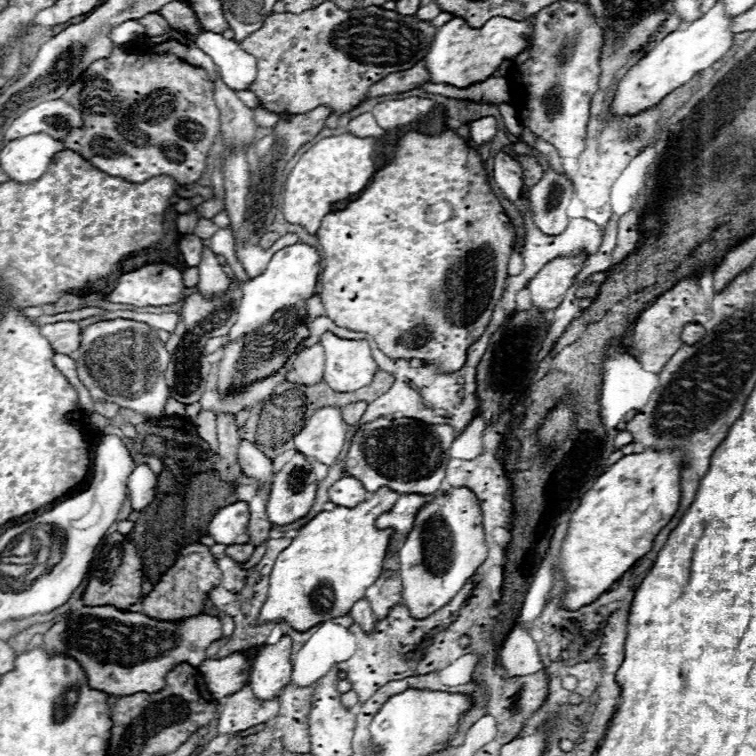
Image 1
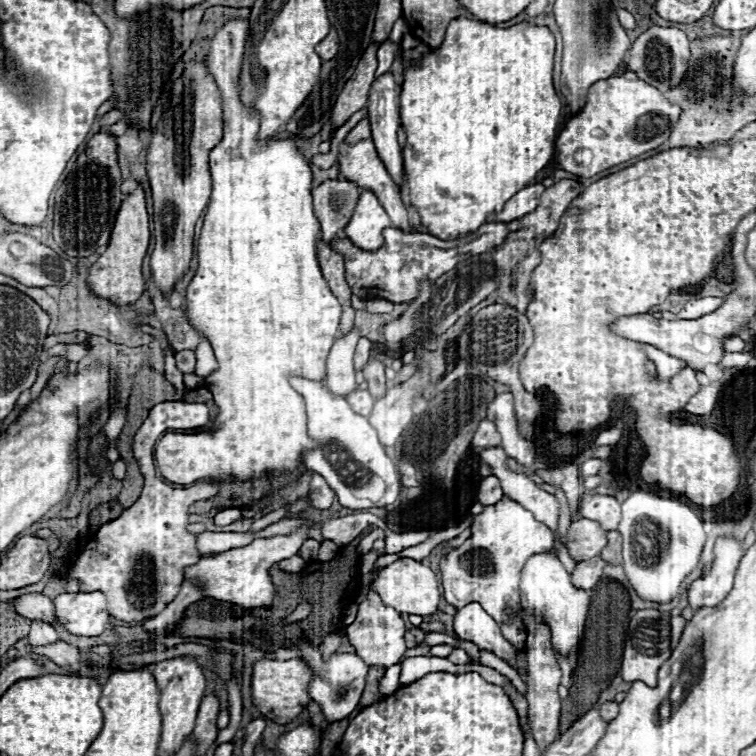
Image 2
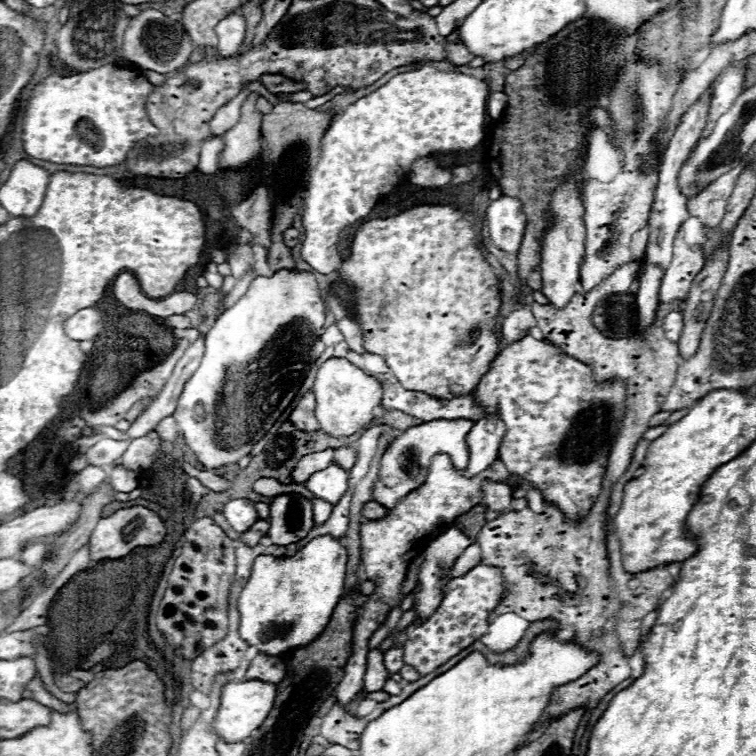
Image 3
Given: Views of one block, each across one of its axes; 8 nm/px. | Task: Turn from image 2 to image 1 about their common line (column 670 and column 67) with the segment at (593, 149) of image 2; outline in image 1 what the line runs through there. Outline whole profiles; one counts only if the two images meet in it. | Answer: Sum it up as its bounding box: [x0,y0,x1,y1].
[4,100,82,142]

